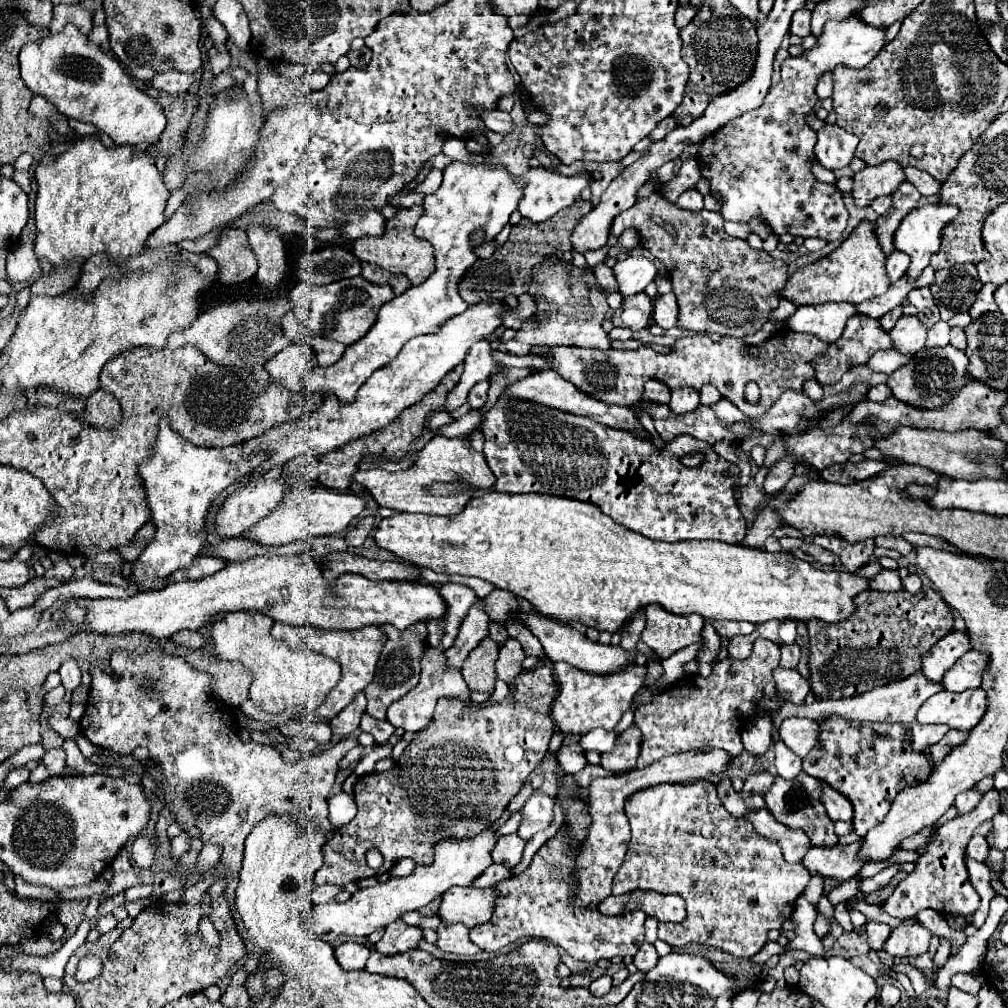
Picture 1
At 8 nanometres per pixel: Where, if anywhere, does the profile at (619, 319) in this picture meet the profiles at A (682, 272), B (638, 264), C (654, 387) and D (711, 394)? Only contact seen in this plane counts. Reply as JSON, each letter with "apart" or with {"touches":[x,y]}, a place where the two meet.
{"A":"apart","B":{"touches":[634,294]},"C":"apart","D":"apart"}

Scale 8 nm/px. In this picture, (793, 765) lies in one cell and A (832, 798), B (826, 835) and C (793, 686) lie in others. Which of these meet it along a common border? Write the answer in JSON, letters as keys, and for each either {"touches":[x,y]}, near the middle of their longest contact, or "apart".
{"A":"apart","B":{"touches":[789,778]},"C":"apart"}

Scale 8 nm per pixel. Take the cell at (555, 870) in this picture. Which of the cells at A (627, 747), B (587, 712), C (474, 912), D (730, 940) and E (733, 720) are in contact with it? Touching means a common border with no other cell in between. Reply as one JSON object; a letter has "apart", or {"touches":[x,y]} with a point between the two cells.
{"A":{"touches":[623,773]},"B":"apart","C":{"touches":[492,911]},"D":{"touches":[628,819]},"E":{"touches":[686,751]}}

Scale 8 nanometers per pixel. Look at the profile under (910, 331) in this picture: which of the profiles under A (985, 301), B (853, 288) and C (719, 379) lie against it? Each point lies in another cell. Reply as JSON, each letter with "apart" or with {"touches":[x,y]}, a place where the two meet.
{"A":"apart","B":"apart","C":"apart"}

